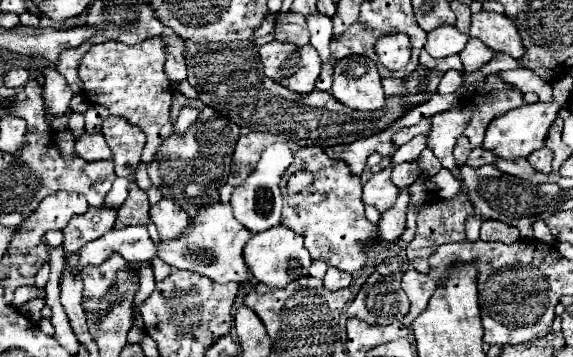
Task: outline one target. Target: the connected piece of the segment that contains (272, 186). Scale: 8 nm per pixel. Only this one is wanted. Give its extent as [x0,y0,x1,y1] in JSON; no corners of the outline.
[230,142,294,232]

